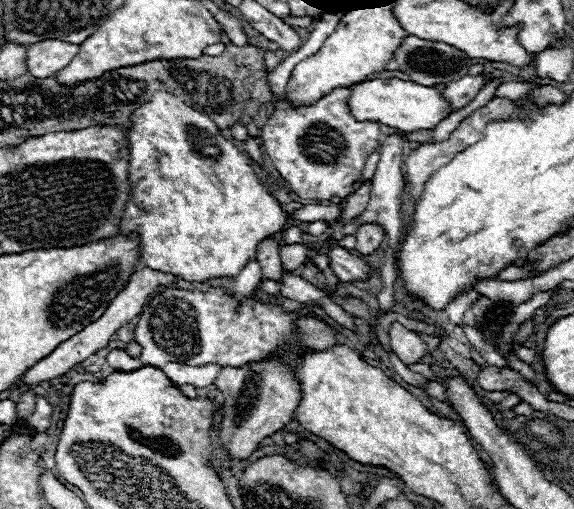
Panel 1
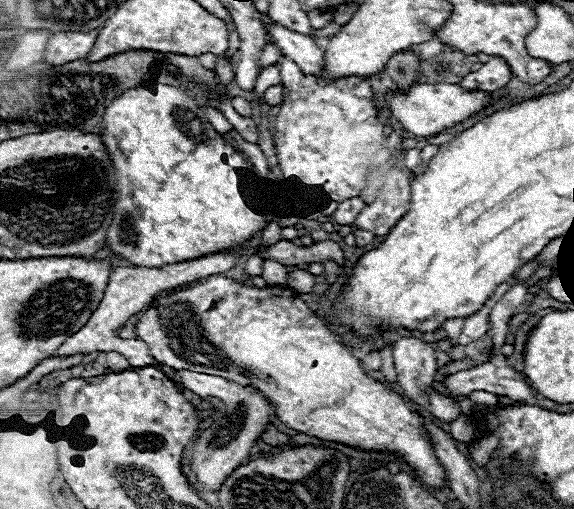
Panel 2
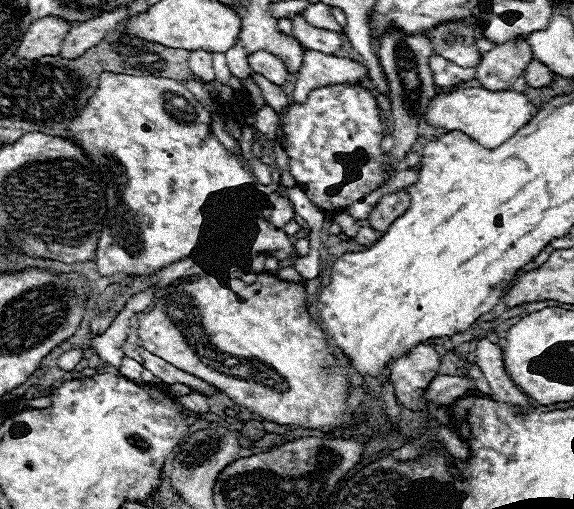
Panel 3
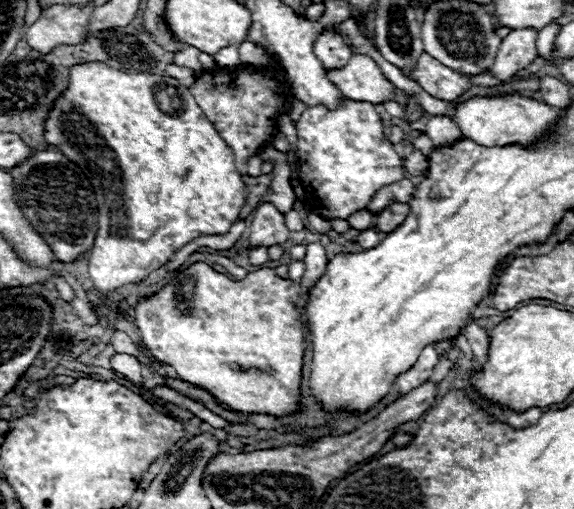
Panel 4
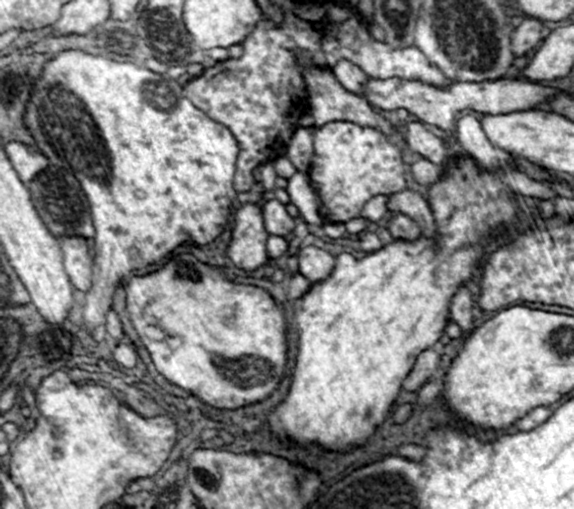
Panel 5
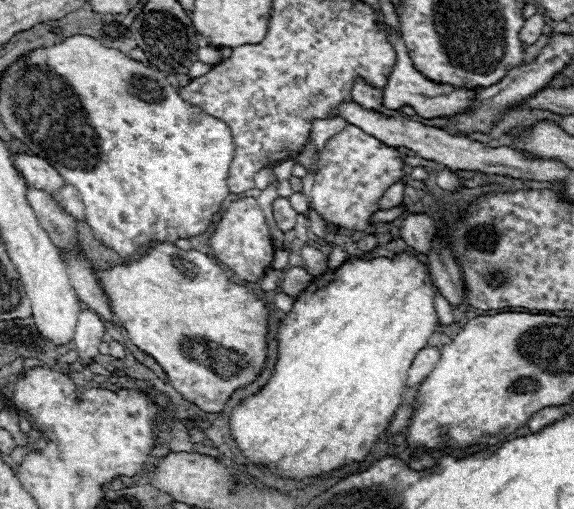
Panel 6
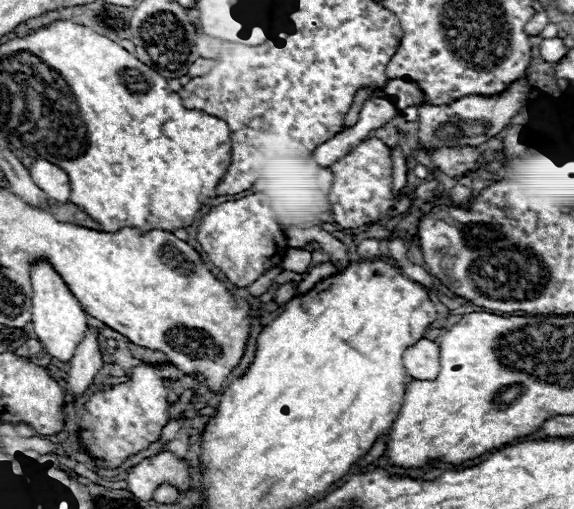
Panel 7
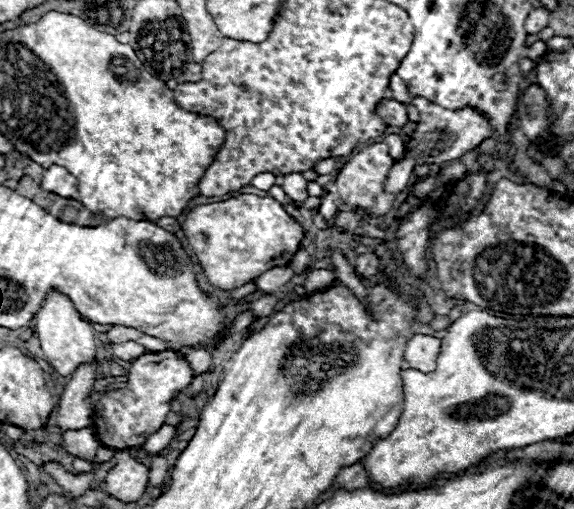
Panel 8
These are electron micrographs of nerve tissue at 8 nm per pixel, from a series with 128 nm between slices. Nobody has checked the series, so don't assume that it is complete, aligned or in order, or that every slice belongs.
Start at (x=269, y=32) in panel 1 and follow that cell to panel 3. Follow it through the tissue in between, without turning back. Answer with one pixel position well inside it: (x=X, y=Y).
(x=318, y=70)

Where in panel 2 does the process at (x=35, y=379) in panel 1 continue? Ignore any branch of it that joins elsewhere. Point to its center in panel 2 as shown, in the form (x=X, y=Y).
(x=129, y=289)

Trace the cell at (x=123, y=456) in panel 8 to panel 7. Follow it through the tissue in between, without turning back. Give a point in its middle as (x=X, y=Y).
(x=142, y=480)

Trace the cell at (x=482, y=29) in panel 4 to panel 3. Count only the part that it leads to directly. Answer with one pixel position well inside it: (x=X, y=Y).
(x=456, y=40)

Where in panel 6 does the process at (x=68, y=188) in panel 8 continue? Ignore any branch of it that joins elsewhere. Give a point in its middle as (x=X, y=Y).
(x=42, y=175)

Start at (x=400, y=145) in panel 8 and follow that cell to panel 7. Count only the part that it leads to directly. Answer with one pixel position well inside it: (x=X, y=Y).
(x=399, y=161)

